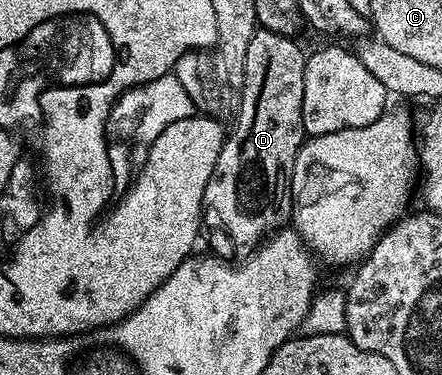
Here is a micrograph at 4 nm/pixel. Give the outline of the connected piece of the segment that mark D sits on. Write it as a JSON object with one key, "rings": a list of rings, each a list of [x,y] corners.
{"rings":[[[257,28],[254,39],[250,39],[244,64],[244,87],[240,90],[240,104],[235,110],[236,126],[225,136],[210,183],[206,183],[204,209],[216,212],[225,235],[243,251],[257,248],[273,231],[287,226],[292,215],[292,172],[300,146],[306,140],[302,123],[306,53],[294,42],[292,37],[262,28]]]}

